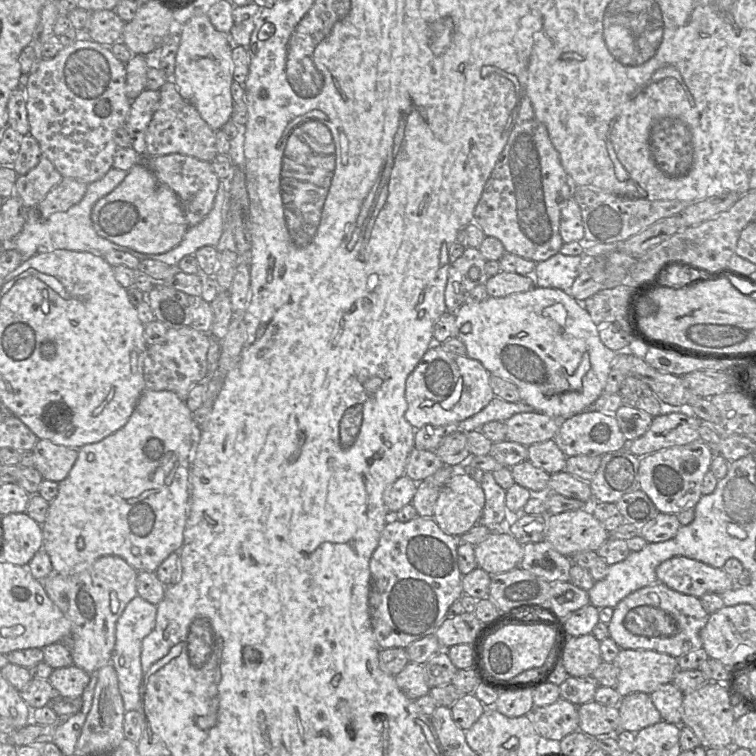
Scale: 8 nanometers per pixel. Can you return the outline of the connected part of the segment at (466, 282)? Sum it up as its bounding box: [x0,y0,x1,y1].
[445,247,490,312]

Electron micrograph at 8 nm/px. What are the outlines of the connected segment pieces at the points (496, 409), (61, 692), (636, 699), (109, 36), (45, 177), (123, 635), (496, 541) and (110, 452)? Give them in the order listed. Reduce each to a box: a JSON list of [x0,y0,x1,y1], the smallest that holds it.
[[459,397,533,432],[48,665,91,698],[618,692,662,732],[88,10,124,46],[14,157,63,208],[110,595,157,710],[474,531,523,575],[42,390,201,575]]

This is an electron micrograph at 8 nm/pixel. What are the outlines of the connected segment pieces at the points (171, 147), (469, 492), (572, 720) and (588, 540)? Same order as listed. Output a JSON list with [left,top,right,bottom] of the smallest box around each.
[[146,79,218,162],[433,473,485,537],[529,698,579,742],[545,507,609,557]]

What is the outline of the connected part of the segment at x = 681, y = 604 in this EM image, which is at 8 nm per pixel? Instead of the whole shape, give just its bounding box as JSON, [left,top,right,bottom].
[608,582,709,657]

